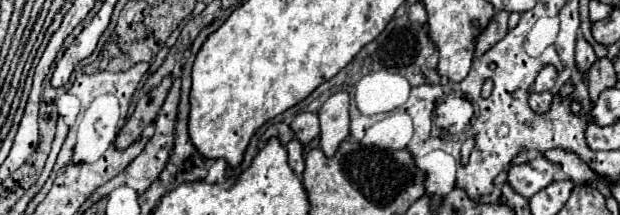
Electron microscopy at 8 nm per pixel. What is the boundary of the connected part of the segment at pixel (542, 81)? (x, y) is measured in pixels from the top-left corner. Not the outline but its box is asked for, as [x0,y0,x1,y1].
[533,66,557,92]

